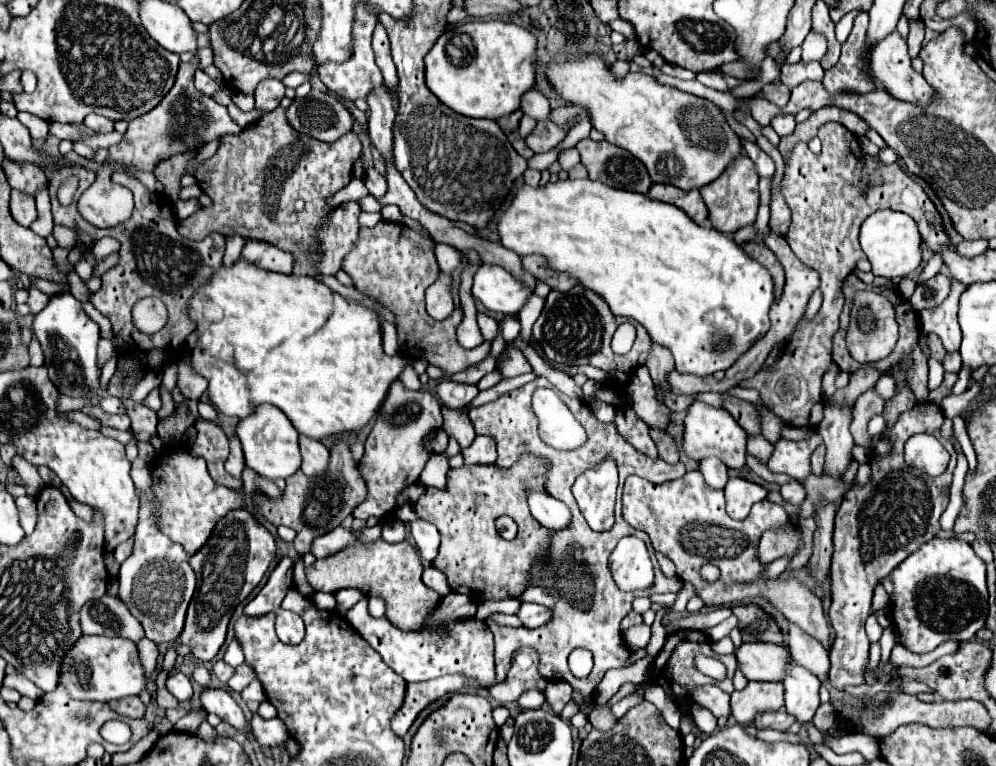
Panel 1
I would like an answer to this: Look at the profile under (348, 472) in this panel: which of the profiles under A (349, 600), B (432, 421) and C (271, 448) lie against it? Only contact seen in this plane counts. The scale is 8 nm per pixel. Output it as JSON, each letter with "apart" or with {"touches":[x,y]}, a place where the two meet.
{"A":"apart","B":{"touches":[365,487]},"C":{"touches":[292,473]}}

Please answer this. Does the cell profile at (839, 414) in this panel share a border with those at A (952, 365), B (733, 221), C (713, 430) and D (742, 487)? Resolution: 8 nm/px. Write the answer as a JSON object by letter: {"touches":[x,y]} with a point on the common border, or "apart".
{"A":"apart","B":"apart","C":"apart","D":"apart"}

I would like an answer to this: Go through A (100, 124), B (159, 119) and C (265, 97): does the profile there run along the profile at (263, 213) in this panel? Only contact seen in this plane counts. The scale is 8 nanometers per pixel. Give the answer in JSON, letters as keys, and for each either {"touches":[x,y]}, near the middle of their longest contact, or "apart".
{"A":"apart","B":{"touches":[231,132]},"C":{"touches":[272,110]}}

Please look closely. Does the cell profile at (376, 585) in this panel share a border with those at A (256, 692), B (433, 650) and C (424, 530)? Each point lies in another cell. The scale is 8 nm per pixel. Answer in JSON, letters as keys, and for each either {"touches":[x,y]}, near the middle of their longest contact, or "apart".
{"A":"apart","B":{"touches":[398,627]},"C":{"touches":[416,549]}}

